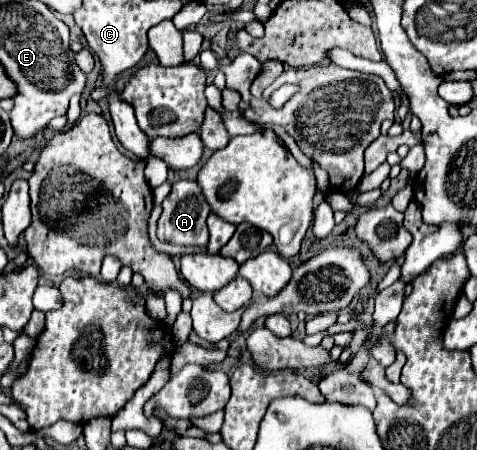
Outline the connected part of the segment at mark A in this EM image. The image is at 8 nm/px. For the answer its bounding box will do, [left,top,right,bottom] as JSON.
[159,180,211,246]

